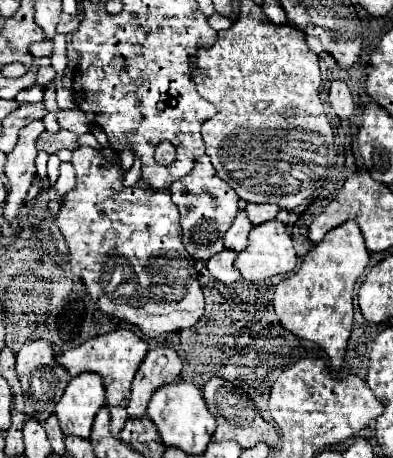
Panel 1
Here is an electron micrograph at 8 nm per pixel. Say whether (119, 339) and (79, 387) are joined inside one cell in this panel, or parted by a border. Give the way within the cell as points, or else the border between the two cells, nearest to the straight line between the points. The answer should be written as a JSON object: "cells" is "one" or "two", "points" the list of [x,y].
{"cells":"two","points":[[72,377],[79,376],[83,373],[98,374],[98,376],[100,376],[100,378],[102,378],[103,380],[103,385],[105,388],[106,405]]}

